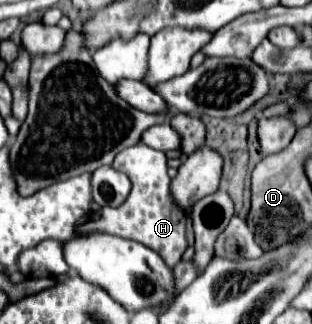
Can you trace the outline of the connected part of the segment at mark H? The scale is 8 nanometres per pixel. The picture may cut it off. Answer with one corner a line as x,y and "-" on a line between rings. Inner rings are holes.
134,145
120,151
112,165
114,169
126,173
132,181
132,191
128,199
120,207
102,207
98,211
92,211
92,217
84,217
84,221
76,225
76,233
104,231
138,241
156,251
164,259
164,263
174,269
174,265
182,259
182,253
186,251
186,213
176,207
170,197
170,177
166,173
168,167
164,153
150,149
148,145

